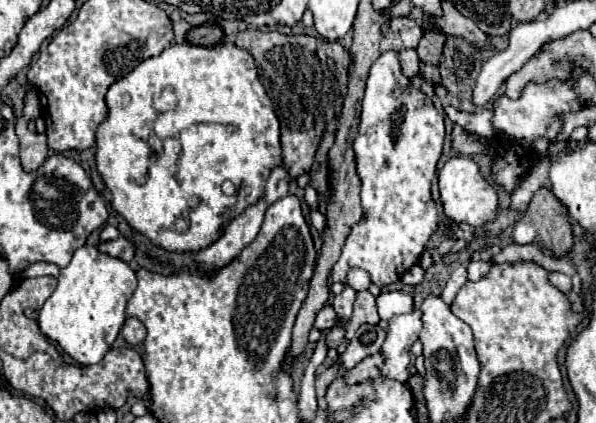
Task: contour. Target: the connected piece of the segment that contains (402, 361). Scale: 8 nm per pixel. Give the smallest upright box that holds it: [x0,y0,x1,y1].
[381,308,421,382]

